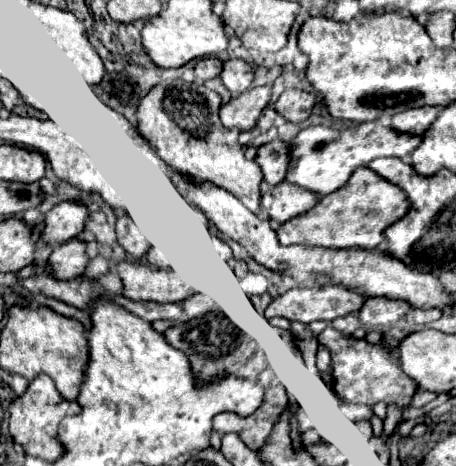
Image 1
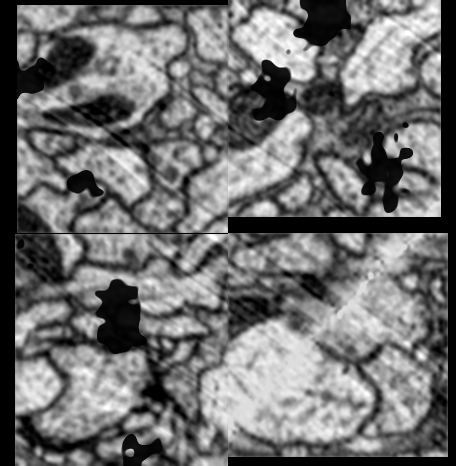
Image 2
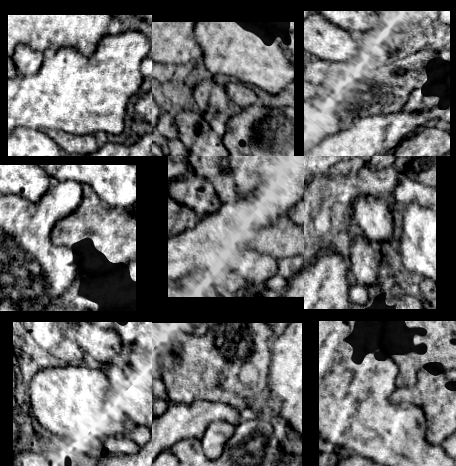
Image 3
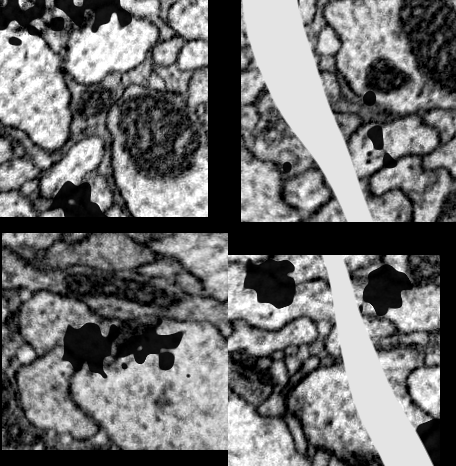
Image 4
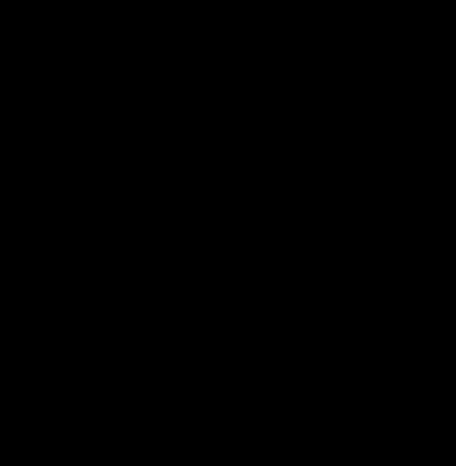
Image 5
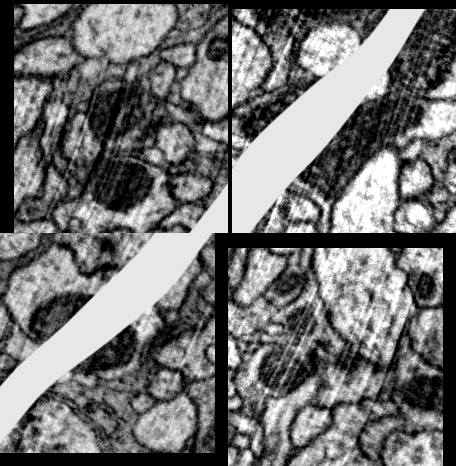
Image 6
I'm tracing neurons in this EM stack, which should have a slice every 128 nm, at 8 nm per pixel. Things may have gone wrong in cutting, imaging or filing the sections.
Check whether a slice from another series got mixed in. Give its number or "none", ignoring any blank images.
none

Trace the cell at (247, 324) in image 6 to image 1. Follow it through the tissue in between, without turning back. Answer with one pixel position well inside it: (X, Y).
(199, 304)

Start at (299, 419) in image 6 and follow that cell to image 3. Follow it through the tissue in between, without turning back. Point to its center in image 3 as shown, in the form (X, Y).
(213, 444)

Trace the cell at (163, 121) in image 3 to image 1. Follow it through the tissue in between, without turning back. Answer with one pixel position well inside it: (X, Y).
(265, 122)

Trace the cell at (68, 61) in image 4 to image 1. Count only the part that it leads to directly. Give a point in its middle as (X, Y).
(189, 27)

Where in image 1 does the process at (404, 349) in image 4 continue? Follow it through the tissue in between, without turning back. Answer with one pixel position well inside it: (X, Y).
(366, 374)

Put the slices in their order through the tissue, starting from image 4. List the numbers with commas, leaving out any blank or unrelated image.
4, 2, 1, 3, 6

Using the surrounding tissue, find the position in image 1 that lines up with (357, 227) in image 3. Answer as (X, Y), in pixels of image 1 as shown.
(64, 244)

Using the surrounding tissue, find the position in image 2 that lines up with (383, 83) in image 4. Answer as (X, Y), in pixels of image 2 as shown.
(116, 111)

